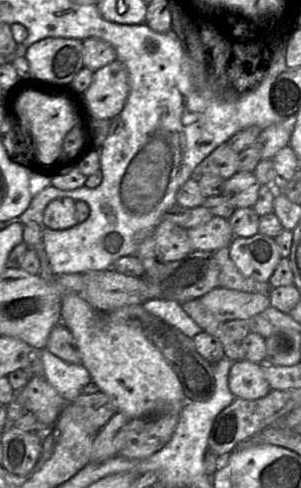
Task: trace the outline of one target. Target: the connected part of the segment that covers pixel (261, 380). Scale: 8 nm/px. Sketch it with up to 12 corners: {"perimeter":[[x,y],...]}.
{"perimeter":[[235,361],[229,389],[235,398],[256,400],[271,388],[263,364]]}

